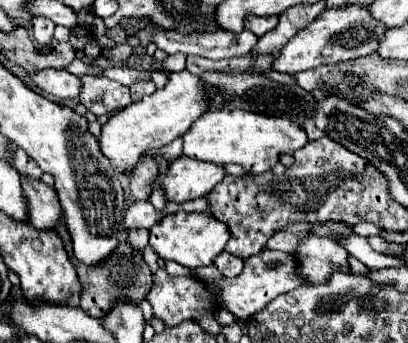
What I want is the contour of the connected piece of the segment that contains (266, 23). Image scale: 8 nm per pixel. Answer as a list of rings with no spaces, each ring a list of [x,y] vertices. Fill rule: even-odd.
[[[254,16],[254,18],[248,18],[246,20],[246,28],[252,32],[252,34],[256,34],[256,36],[262,36],[262,34],[266,34],[268,30],[272,30],[274,26],[276,26],[276,22],[278,22],[278,16]]]

